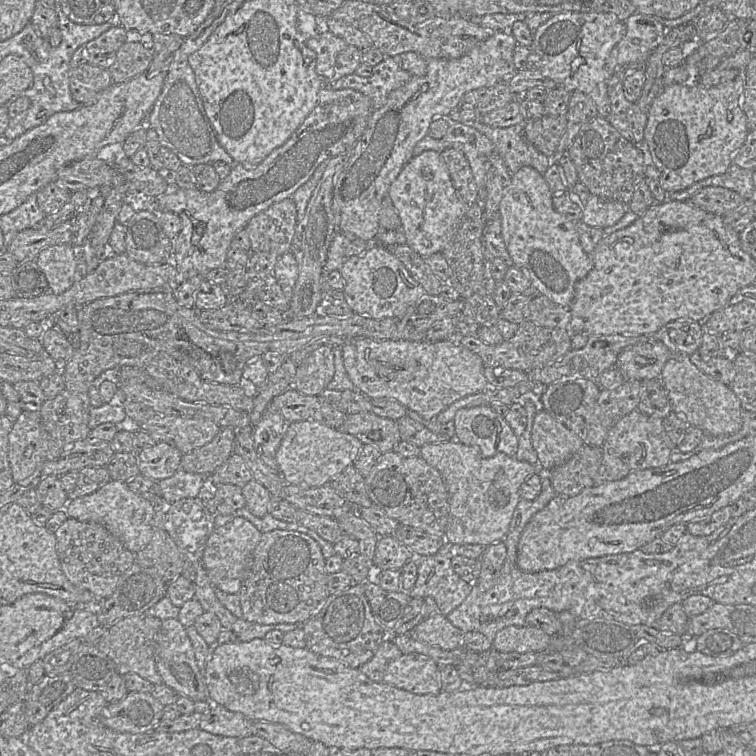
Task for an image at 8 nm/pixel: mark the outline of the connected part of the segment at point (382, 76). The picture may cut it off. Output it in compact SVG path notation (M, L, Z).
M401 55L386 56L373 67L370 77L361 77L353 73L331 83L331 89L353 89L369 97L373 111L381 109L387 102L389 94L405 85L412 75L402 69Z

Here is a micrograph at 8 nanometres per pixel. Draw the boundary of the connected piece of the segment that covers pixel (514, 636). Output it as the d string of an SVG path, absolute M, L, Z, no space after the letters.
M507 626L498 631L492 648L501 652L543 652L551 643L551 635L534 626Z

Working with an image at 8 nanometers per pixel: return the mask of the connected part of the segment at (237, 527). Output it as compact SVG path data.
M236 517L210 535L203 554L204 566L215 588L228 594L238 594L242 586L244 571L261 540L262 533L247 519Z

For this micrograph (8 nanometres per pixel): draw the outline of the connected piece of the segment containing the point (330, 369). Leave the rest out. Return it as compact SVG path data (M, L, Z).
M322 345L312 351L301 365L293 381L293 388L305 395L319 395L335 373L332 347Z

